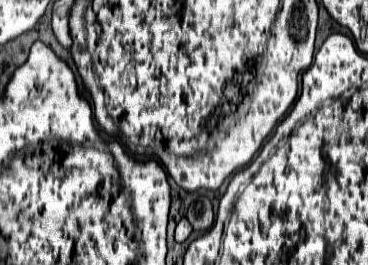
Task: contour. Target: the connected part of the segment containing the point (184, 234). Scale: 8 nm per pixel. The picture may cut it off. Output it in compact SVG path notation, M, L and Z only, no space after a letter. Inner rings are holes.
M182 217L182 219L178 221L178 225L176 225L176 241L178 241L178 243L186 241L186 239L190 237L190 233L192 233L192 225L188 223L186 217Z

